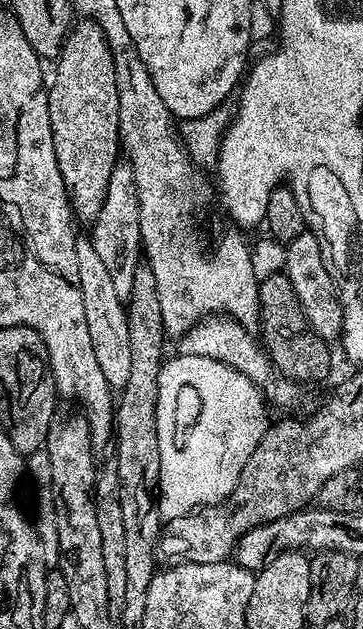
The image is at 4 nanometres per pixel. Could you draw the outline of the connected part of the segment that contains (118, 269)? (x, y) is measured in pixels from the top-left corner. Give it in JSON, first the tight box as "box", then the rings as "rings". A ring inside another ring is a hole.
{"box":[90,162,142,300],"rings":[[[117,162],[116,168],[110,173],[110,185],[106,189],[106,201],[102,203],[102,213],[98,213],[95,223],[90,229],[90,238],[98,257],[104,262],[106,270],[114,281],[118,297],[127,300],[134,289],[134,269],[142,262],[140,245],[140,222],[138,221],[138,189],[134,185],[134,173],[128,168],[127,162]]]}

